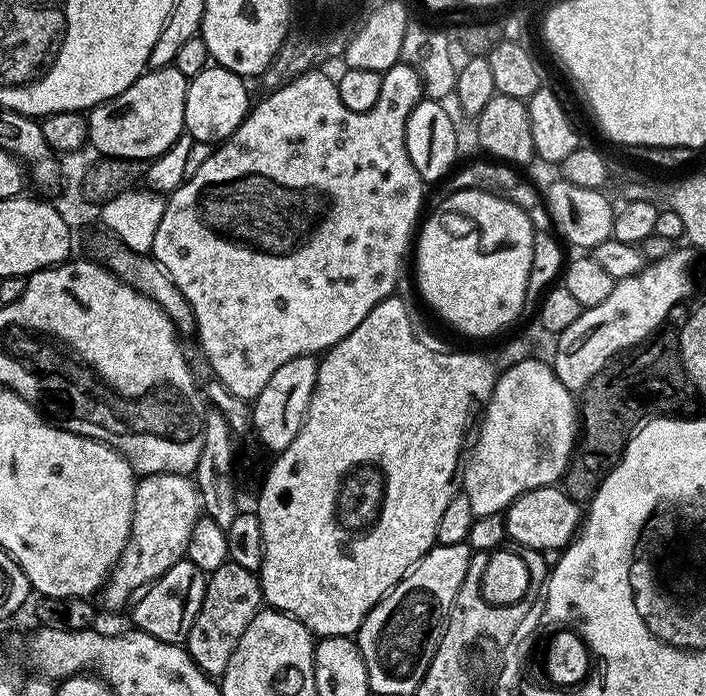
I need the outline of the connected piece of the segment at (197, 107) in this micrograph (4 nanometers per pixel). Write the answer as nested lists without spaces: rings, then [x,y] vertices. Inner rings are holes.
[[[208,66],[200,75],[191,79],[185,89],[187,100],[184,125],[189,137],[192,136],[204,144],[220,142],[228,137],[219,149],[215,149],[210,154],[210,157],[216,160],[216,164],[220,164],[220,160],[228,160],[228,156],[236,156],[236,148],[248,148],[248,144],[240,144],[240,134],[237,130],[233,131],[236,125],[239,125],[237,128],[242,132],[244,132],[243,128],[248,128],[249,108],[252,101],[250,102],[244,83],[246,83],[245,79],[232,71],[219,66]]]

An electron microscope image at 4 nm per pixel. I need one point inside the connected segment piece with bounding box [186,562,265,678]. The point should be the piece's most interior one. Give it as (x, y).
(235, 596)

